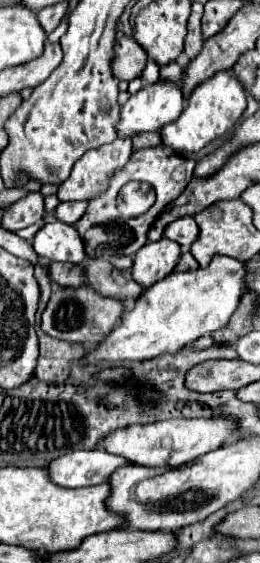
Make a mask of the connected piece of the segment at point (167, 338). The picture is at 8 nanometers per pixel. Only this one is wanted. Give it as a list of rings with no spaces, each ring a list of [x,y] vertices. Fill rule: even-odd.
[[[214,256],[208,268],[172,272],[128,304],[122,312],[120,326],[116,326],[96,348],[92,348],[82,362],[142,362],[160,354],[176,354],[200,336],[224,328],[242,294],[244,264],[228,256]]]

